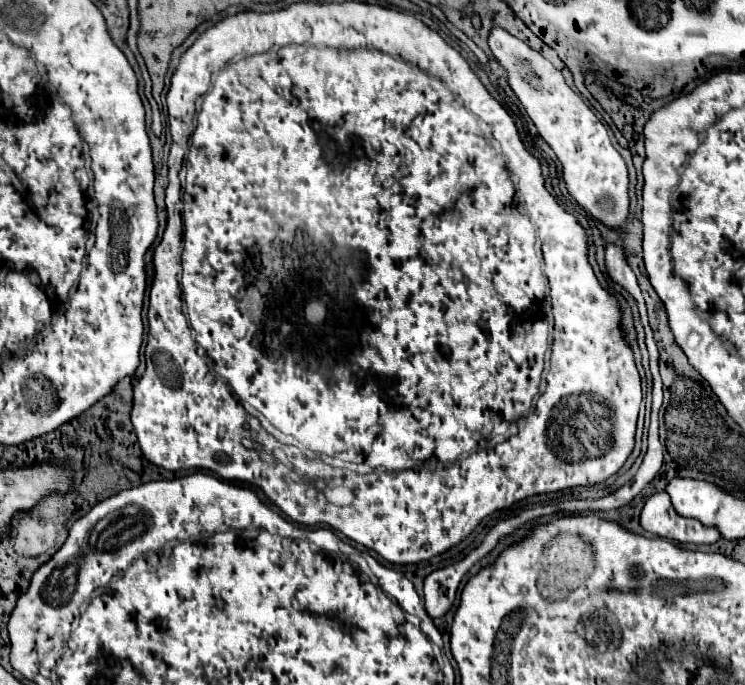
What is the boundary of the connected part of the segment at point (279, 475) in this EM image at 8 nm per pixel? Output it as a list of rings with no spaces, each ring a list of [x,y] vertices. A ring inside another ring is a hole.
[[[349,1],[344,3],[330,2],[325,5],[315,5],[313,3],[295,3],[285,11],[277,11],[277,13],[237,13],[235,17],[227,17],[221,23],[217,23],[215,27],[207,29],[207,33],[203,33],[181,57],[181,63],[177,67],[177,71],[173,73],[171,79],[171,89],[167,93],[167,109],[169,109],[169,129],[171,129],[171,153],[169,153],[169,187],[165,189],[165,205],[167,205],[167,229],[163,235],[163,241],[159,243],[159,247],[155,249],[155,281],[151,285],[151,293],[149,293],[149,337],[147,337],[147,347],[145,347],[145,357],[147,357],[147,369],[145,375],[139,379],[139,383],[133,389],[133,411],[131,411],[131,421],[139,439],[139,445],[143,449],[143,455],[155,463],[161,469],[167,471],[179,471],[179,469],[209,469],[217,475],[221,475],[227,481],[243,481],[249,485],[257,485],[271,503],[275,503],[289,519],[293,519],[295,523],[303,523],[303,525],[319,525],[319,523],[327,523],[329,527],[337,529],[339,533],[343,533],[345,537],[349,537],[355,543],[365,545],[367,549],[377,551],[383,559],[391,561],[391,563],[419,563],[419,561],[427,561],[435,555],[441,555],[445,551],[449,551],[451,547],[459,545],[467,535],[471,535],[475,531],[475,527],[491,513],[501,511],[505,507],[515,505],[521,499],[533,497],[533,495],[541,495],[541,493],[553,493],[553,491],[563,491],[563,489],[571,489],[571,487],[591,487],[597,483],[603,483],[605,479],[613,477],[623,463],[627,461],[627,457],[633,451],[633,441],[635,441],[635,427],[637,427],[637,415],[641,407],[641,378],[637,367],[635,367],[635,359],[633,359],[633,351],[627,347],[623,333],[619,329],[619,303],[599,285],[589,261],[587,261],[587,241],[585,241],[585,231],[583,227],[575,221],[575,217],[571,217],[569,213],[565,213],[559,203],[555,201],[555,197],[543,187],[543,177],[541,177],[541,167],[539,161],[525,149],[525,145],[519,139],[517,127],[511,119],[511,115],[501,107],[501,103],[497,103],[489,91],[481,85],[481,81],[475,77],[475,73],[471,71],[471,67],[467,65],[467,61],[453,49],[449,47],[444,39],[432,28],[427,27],[423,21],[419,21],[415,15],[400,9],[383,7],[377,4],[369,4],[366,2]],[[185,165],[187,169],[187,177],[185,177],[185,191],[183,191],[182,203],[182,184],[177,177],[182,166]],[[181,285],[183,285],[183,299],[187,303],[187,317],[181,309]],[[553,315],[553,339],[551,339],[551,359],[549,359],[549,367],[545,371],[545,381],[547,387],[543,391],[543,395],[539,397],[539,383],[541,383],[541,373],[545,369],[545,353],[547,353],[547,345],[549,345],[549,321],[547,317]],[[197,343],[207,351],[213,369],[217,371],[219,377],[223,377],[233,389],[235,393],[231,392],[231,387],[221,381],[211,367],[197,355]],[[495,425],[499,425],[499,429],[503,429],[503,433],[495,433]],[[511,425],[517,425],[517,433],[503,439],[503,435],[509,433]],[[243,442],[252,442],[256,445],[257,449],[248,449]],[[258,449],[264,449],[272,452],[276,458],[282,458],[287,464],[290,464],[298,473],[299,476],[306,479],[316,480],[320,484],[320,489],[331,507],[323,507],[321,503],[313,503],[305,496],[307,484],[292,483],[291,469],[284,464],[277,462],[277,465],[272,465],[267,461],[261,461],[258,456]],[[367,457],[385,457],[385,467],[381,467],[381,471],[369,467],[364,461]],[[350,490],[357,493],[357,499],[350,503]]]

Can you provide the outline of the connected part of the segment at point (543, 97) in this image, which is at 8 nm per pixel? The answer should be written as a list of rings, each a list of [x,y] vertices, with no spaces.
[[[493,25],[487,43],[497,63],[507,71],[507,81],[535,123],[539,137],[561,161],[569,195],[605,227],[613,231],[621,229],[629,217],[629,171],[603,123],[565,83],[561,71],[525,41],[515,39],[511,33],[505,33],[503,27]]]

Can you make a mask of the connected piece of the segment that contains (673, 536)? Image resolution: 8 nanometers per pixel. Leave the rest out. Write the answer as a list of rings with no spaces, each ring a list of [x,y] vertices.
[[[665,491],[655,493],[647,499],[643,511],[641,511],[641,527],[661,539],[669,539],[675,543],[715,543],[721,535],[711,529],[703,527],[697,519],[687,519],[681,517]]]

